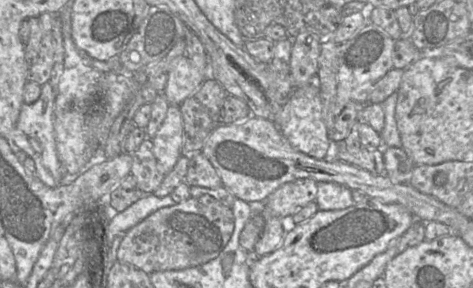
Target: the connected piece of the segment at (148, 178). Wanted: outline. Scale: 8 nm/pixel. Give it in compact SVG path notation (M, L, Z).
M145 139L131 155L130 175L135 178L138 188L144 194L154 193L165 175L157 168L152 139Z

